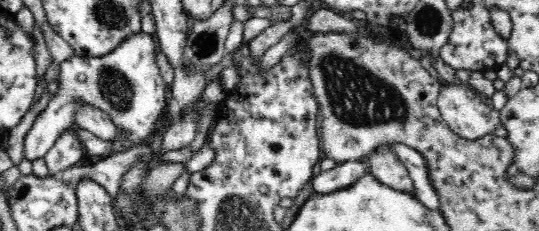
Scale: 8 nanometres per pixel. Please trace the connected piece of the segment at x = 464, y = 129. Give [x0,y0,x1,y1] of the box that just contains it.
[437,82,501,141]

